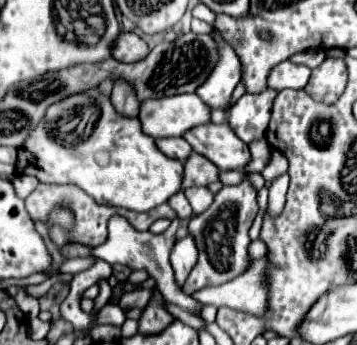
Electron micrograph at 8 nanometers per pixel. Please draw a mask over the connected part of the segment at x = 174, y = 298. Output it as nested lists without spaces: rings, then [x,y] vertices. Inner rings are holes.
[[[112,217],[110,223],[108,223],[108,241],[102,243],[100,247],[92,249],[90,255],[94,259],[104,259],[106,263],[110,265],[126,265],[130,269],[144,269],[150,273],[150,277],[156,279],[156,285],[162,293],[162,297],[170,303],[176,303],[184,309],[188,309],[190,313],[196,313],[202,309],[202,305],[198,301],[194,301],[190,295],[186,295],[182,289],[176,287],[176,281],[174,281],[174,271],[172,271],[172,265],[170,265],[170,251],[174,245],[174,235],[176,235],[176,229],[180,225],[180,219],[176,217],[167,228],[167,230],[162,233],[162,235],[154,235],[150,231],[136,231],[134,227],[130,227],[130,223],[122,217]]]

